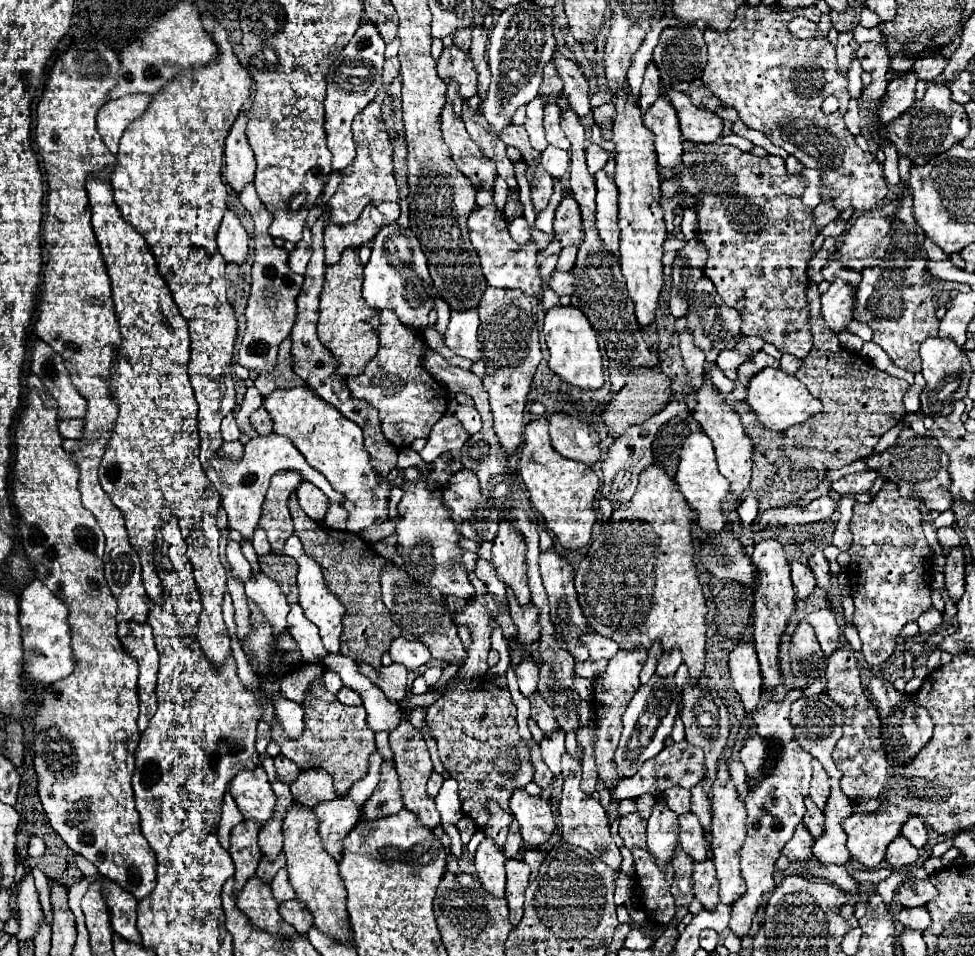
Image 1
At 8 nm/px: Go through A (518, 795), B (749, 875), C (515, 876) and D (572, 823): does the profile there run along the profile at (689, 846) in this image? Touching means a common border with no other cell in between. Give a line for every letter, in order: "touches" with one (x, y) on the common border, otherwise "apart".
A: apart
B: apart
C: apart
D: apart

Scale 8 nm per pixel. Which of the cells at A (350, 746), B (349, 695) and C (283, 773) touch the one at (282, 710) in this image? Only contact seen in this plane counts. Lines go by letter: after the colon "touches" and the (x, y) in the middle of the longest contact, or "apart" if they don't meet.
A: touches (285, 730)
B: apart
C: apart

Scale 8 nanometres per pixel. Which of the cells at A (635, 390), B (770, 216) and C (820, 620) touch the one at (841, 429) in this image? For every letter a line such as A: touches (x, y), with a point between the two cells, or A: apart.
A: apart
B: touches (809, 321)
C: apart

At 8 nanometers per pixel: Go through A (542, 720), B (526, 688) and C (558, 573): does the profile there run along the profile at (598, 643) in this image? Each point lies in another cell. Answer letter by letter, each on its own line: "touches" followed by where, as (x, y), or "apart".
A: apart
B: apart
C: touches (584, 644)

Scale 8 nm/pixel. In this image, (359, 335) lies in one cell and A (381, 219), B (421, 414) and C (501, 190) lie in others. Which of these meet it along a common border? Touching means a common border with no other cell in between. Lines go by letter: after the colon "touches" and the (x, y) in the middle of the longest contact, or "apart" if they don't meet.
A: touches (341, 254)
B: touches (377, 349)
C: apart

